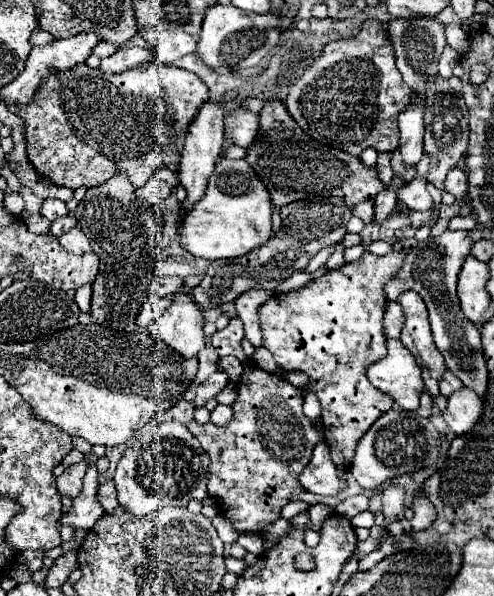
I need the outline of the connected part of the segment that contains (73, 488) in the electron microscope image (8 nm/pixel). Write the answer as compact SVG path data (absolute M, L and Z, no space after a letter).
M80 462L80 464L72 464L66 468L66 472L62 476L56 478L56 488L60 496L68 496L68 498L76 498L82 490L82 478L86 474L88 464Z

